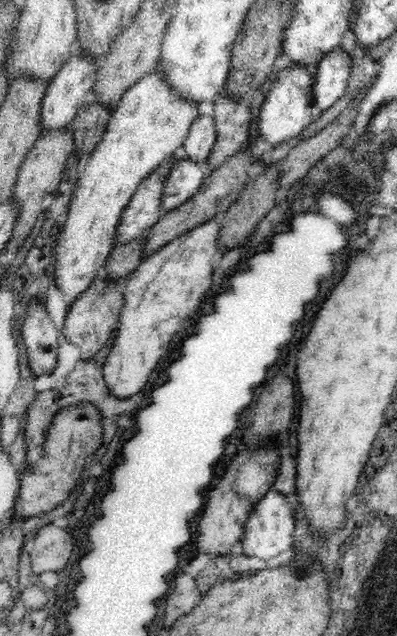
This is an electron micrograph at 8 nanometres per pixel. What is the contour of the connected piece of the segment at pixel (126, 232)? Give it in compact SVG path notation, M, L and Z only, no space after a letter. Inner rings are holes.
M173 153L139 184L138 190L124 208L123 216L120 217L115 234L118 243L124 244L140 238L146 228L150 228L160 219L164 183L168 173L172 172L172 166L176 166L176 161L178 159Z

